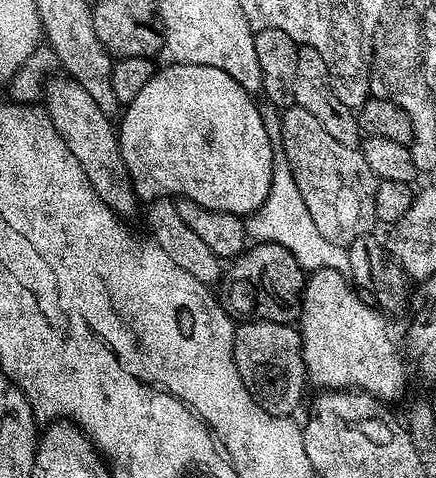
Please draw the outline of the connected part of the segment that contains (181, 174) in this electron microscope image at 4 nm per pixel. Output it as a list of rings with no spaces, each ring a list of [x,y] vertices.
[[[181,63],[167,64],[167,69],[159,68],[148,83],[144,83],[140,95],[132,99],[132,103],[125,106],[121,114],[122,122],[117,122],[116,132],[118,135],[118,150],[126,164],[126,170],[130,176],[130,182],[134,188],[134,194],[138,197],[139,202],[149,203],[157,197],[188,197],[196,199],[196,203],[204,203],[204,207],[212,207],[218,211],[228,211],[239,215],[249,215],[257,209],[258,204],[264,200],[268,193],[268,187],[272,181],[272,171],[274,170],[274,159],[276,156],[275,142],[268,135],[264,127],[262,118],[262,109],[254,106],[251,94],[232,75],[228,75],[223,69],[208,67],[207,65],[184,65]]]

